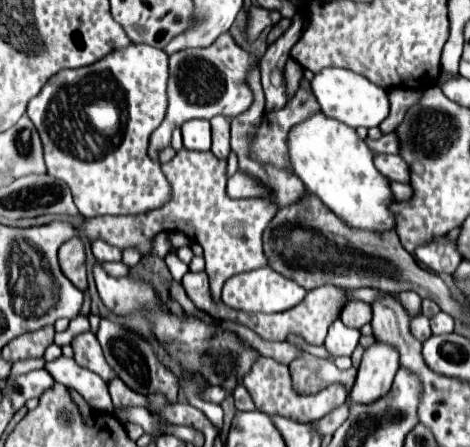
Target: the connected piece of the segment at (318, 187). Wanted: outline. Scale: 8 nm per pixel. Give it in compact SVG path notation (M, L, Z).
M316 113L290 129L288 153L292 169L302 179L304 187L316 193L326 207L344 219L344 223L378 233L394 229L396 221L390 211L394 195L390 191L390 183L380 175L380 171L376 171L374 153L356 135L356 129L330 119L324 113Z

